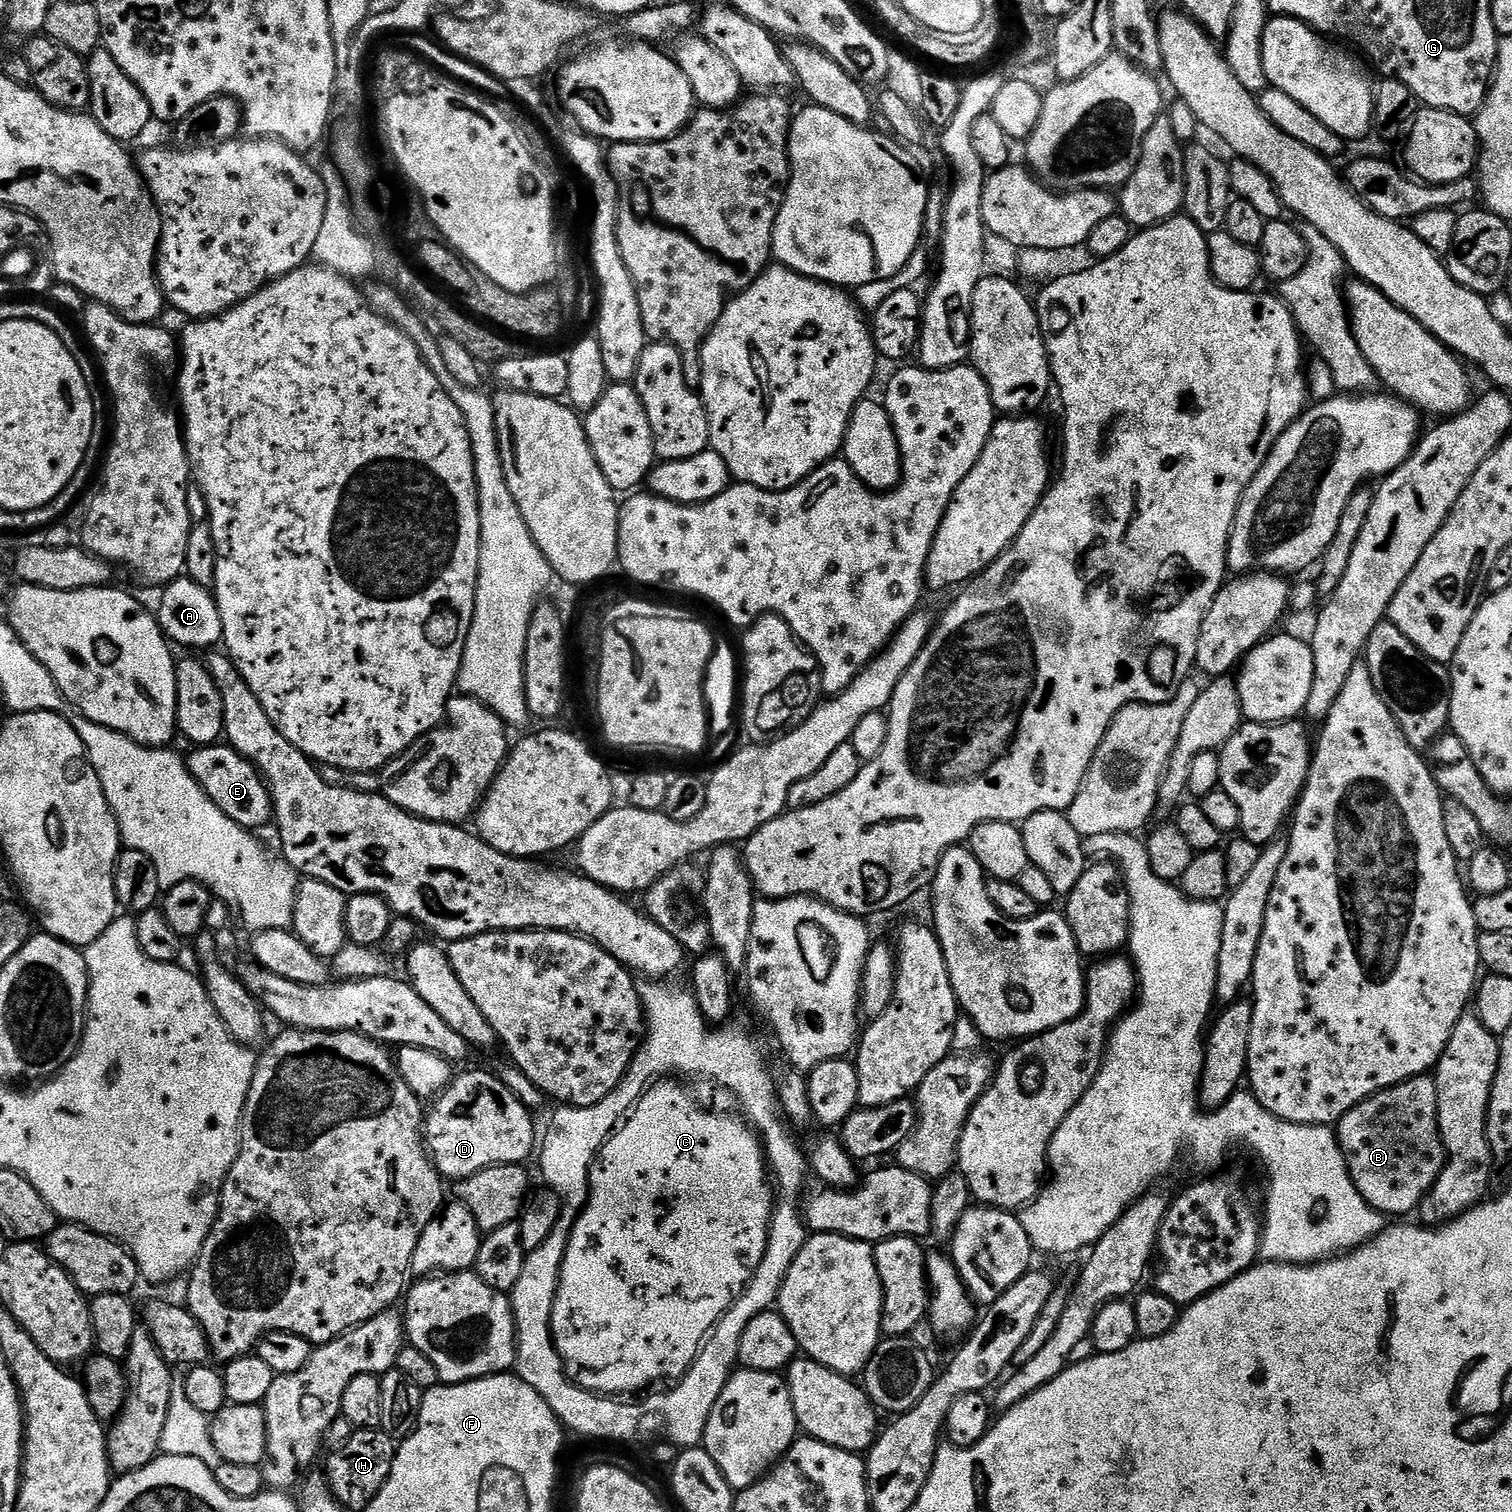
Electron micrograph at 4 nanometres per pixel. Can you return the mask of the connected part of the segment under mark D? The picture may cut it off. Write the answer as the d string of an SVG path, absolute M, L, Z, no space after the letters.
M464 1072L455 1077L452 1083L435 1097L436 1104L427 1113L422 1133L429 1156L441 1177L448 1182L469 1180L487 1168L496 1168L499 1164L524 1164L527 1156L533 1155L538 1144L538 1132L532 1125L533 1113L510 1091L499 1075L488 1072Z

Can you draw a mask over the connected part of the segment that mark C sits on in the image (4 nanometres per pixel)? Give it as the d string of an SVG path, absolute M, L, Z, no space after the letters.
M665 1078L653 1084L652 1087L649 1088L648 1093L636 1103L636 1107L632 1109L627 1119L625 1119L620 1127L608 1137L608 1140L604 1143L604 1147L600 1149L599 1154L596 1156L596 1160L592 1163L592 1173L588 1175L588 1205L585 1206L583 1212L581 1212L579 1218L577 1218L574 1230L570 1234L570 1242L566 1246L566 1258L562 1262L560 1285L556 1291L554 1310L552 1311L552 1337L554 1338L558 1354L564 1362L564 1369L568 1372L568 1376L575 1384L586 1389L587 1392L594 1392L597 1394L636 1392L639 1388L648 1388L651 1384L658 1383L659 1380L675 1382L679 1380L681 1376L685 1376L690 1370L692 1363L696 1360L696 1355L698 1355L701 1348L703 1348L704 1341L708 1339L717 1322L726 1314L726 1310L730 1310L732 1303L734 1303L734 1301L736 1301L736 1299L748 1288L748 1284L754 1278L754 1274L758 1270L758 1266L766 1254L768 1227L772 1221L772 1209L774 1207L774 1188L770 1183L770 1172L766 1167L766 1157L760 1143L760 1137L756 1135L755 1131L753 1131L739 1115L736 1115L737 1117L719 1116L716 1112L700 1112L699 1106L692 1101L691 1094L688 1093L682 1085L676 1083L680 1082L672 1078Z

